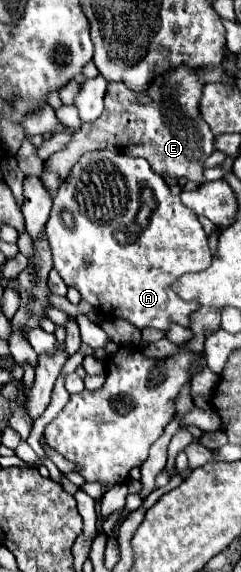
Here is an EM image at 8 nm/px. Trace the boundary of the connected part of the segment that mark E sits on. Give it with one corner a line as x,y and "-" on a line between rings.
181,66
171,70
163,76
157,76
149,90
143,94
135,94
127,90
121,82
107,84
107,98
103,114
89,124
83,124
71,142
61,150
55,152
43,168
43,186
55,194
63,180
69,176
71,166
91,150
113,150
127,156
145,158
157,174
171,174
171,176
185,176
199,186
205,184
203,176
203,162
215,150
215,136
207,128
205,120
199,114
199,100
201,100
203,82
199,82
193,68

